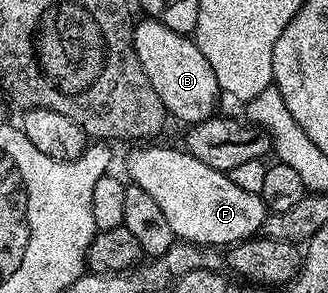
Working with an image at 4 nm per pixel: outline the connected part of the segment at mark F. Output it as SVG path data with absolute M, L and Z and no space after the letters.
M156 143L135 148L138 150L130 157L129 180L156 199L175 238L207 247L229 247L261 230L268 210L259 194L240 191L230 176L208 167L208 163L200 163L185 148L168 149L152 144Z

